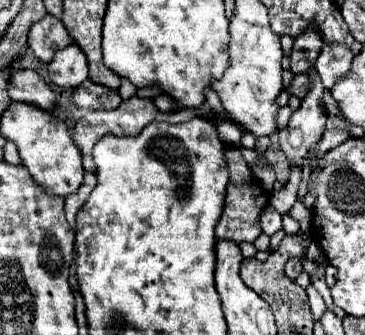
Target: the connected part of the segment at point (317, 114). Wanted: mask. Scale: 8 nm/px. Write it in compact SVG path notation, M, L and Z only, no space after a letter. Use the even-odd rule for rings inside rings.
M311 68L307 72L313 80L309 94L303 98L301 108L293 112L287 126L279 130L281 150L285 152L291 166L303 168L307 154L315 148L325 132L325 104L323 104L323 84L319 82L319 74Z

